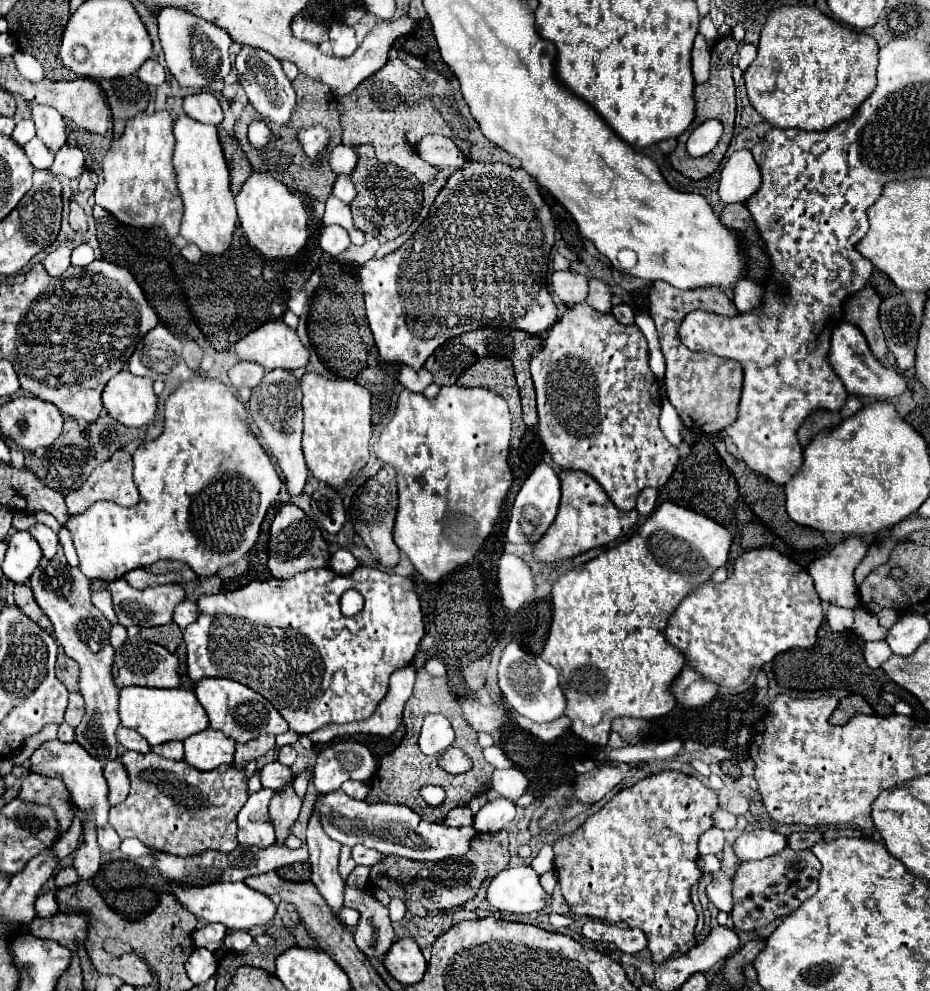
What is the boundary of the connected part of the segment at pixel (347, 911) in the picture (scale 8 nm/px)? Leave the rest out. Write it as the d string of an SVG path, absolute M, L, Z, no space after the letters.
M343 906L337 916L341 918L341 922L343 922L345 926L349 926L349 928L357 926L357 920L359 920L359 912L357 912L357 910L351 910L351 908L345 908L345 906Z

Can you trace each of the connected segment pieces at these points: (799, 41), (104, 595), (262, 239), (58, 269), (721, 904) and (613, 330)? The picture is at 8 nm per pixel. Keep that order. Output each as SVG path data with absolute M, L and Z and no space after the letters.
M815 6L773 8L761 30L757 58L743 74L749 102L771 126L827 130L849 118L873 92L877 50L873 36L843 26Z
M97 590L91 594L91 600L93 604L105 614L105 618L111 622L111 624L117 624L117 616L113 612L113 604L111 604L111 596L107 590Z
M253 172L235 196L241 228L247 240L265 258L291 258L297 256L309 240L309 212L299 194L289 190L285 184L269 174Z
M59 246L59 248L55 248L53 252L49 252L49 254L45 256L43 266L45 266L45 270L47 270L53 278L57 278L57 276L61 276L61 274L67 270L67 266L71 264L71 262L69 262L69 256L71 256L71 250Z
M721 870L713 874L713 882L707 886L707 898L711 904L717 906L717 910L731 912L731 908L733 908L731 878L727 878Z
M575 304L571 306L557 322L555 326L547 332L547 338L543 342L543 348L533 356L531 360L531 376L535 382L535 390L537 390L537 412L539 412L539 422L537 422L537 434L545 446L545 450L549 452L551 460L561 466L563 470L581 470L585 474L589 474L595 482L599 482L599 486L607 492L607 496L611 498L611 502L619 508L619 510L633 510L637 496L643 488L661 488L673 474L677 462L679 462L679 452L673 444L667 442L667 438L663 436L661 428L659 428L659 410L661 410L661 398L659 398L659 386L657 380L647 364L647 340L643 336L643 332L635 326L623 326L615 320L613 314L603 314L597 312L595 308L591 308L589 304Z

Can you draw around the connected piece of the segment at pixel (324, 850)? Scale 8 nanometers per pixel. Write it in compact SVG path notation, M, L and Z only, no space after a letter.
M315 812L315 818L309 818L307 824L307 846L311 862L311 882L317 886L325 902L337 914L337 908L343 906L343 878L337 872L341 844L325 834L321 828L321 816Z

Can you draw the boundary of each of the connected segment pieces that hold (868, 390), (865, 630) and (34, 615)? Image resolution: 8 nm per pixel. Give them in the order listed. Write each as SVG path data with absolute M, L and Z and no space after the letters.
M841 322L833 330L829 362L831 362L833 370L841 376L841 380L843 380L843 384L845 384L849 394L867 396L867 398L875 398L875 400L889 400L889 398L895 398L895 396L903 394L903 390L905 390L905 380L895 370L883 366L871 354L863 332L855 324L851 324L851 322Z
M867 608L857 610L857 622L853 624L853 632L863 640L883 640L887 636L887 628L883 628L873 612Z
M17 584L17 586L15 586L15 604L17 604L33 622L37 622L43 630L51 632L51 620L45 616L45 612L41 612L39 604L35 602L35 596L33 596L31 586L27 586L27 584Z

